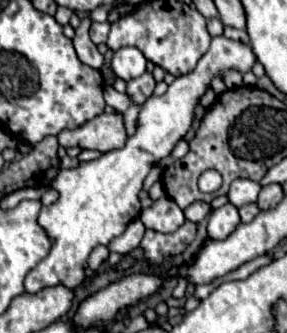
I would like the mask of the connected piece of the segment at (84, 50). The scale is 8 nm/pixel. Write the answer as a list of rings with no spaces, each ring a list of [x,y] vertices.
[[[89,18],[81,20],[81,26],[75,30],[75,38],[73,38],[73,46],[77,50],[77,56],[83,64],[91,66],[91,68],[101,68],[103,66],[103,56],[99,54],[97,46],[91,42],[89,38]]]

